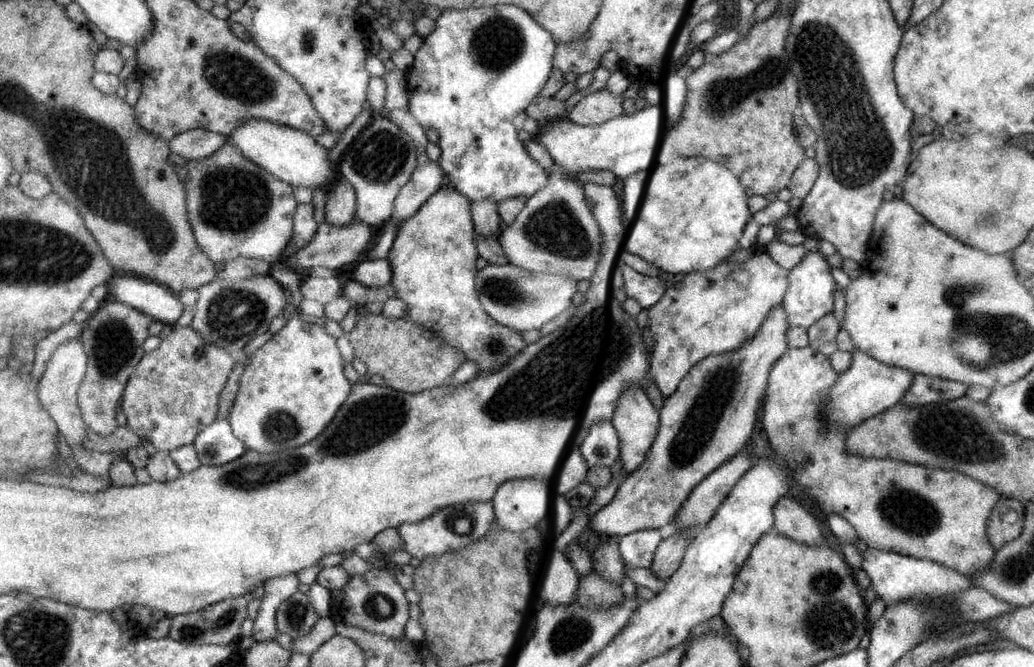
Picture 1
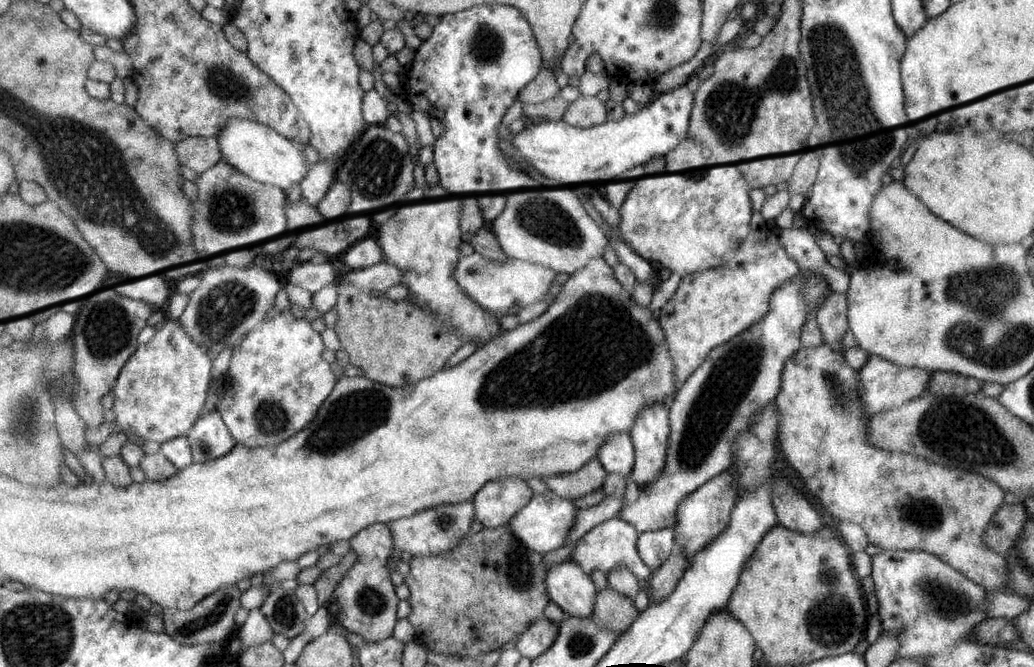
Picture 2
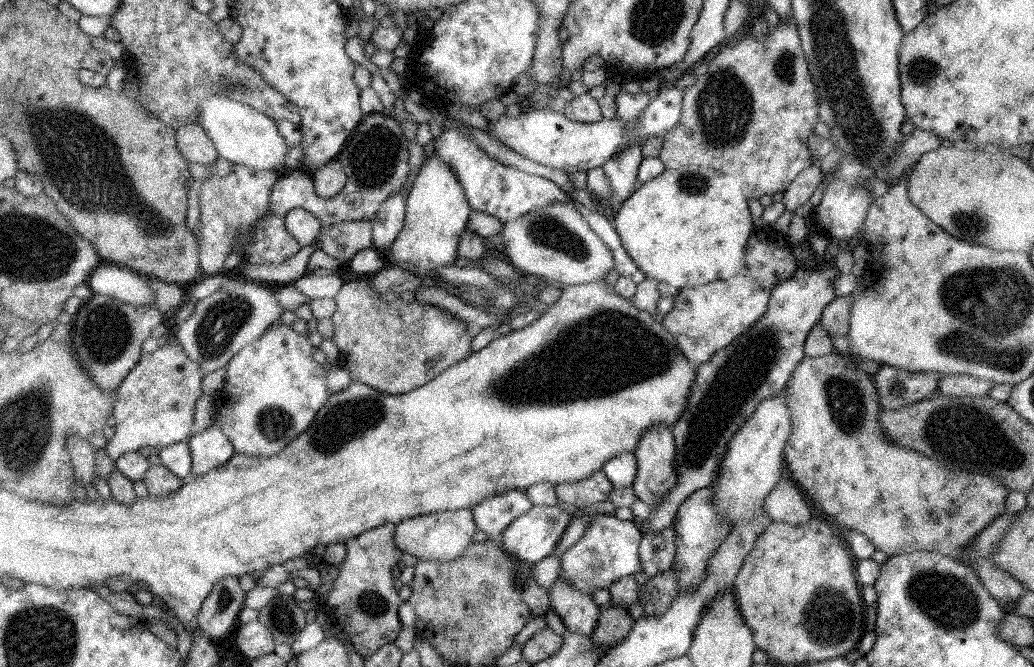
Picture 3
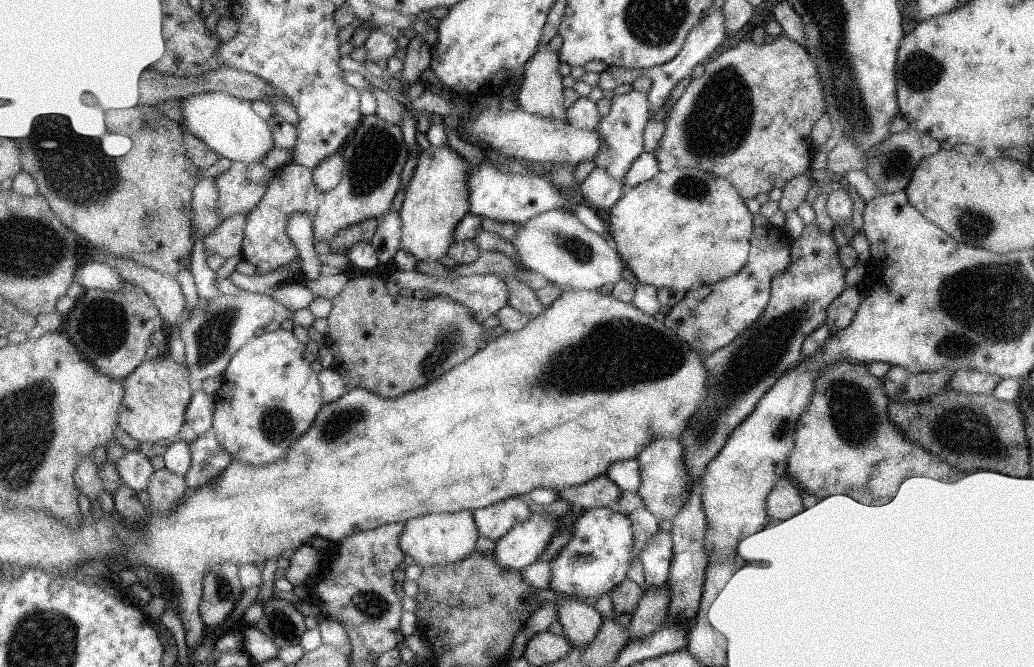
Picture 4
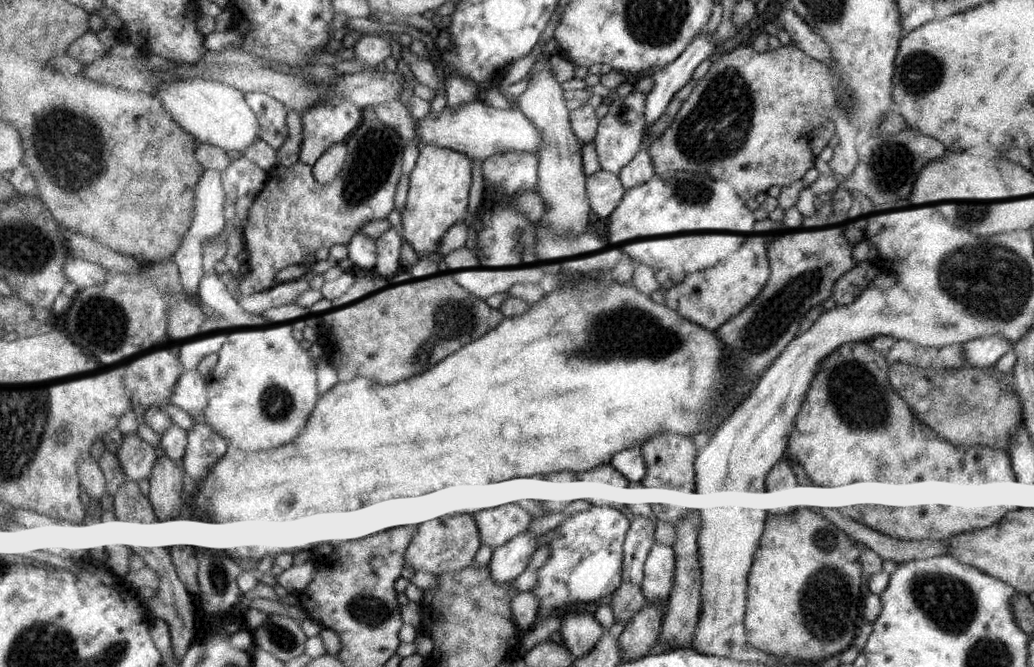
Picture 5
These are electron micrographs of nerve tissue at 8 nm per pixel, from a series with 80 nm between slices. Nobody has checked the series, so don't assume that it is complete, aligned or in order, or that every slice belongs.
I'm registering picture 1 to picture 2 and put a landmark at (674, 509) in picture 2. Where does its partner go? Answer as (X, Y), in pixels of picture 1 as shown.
(663, 510)

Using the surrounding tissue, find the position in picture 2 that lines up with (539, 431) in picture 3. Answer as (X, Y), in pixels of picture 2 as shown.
(538, 426)

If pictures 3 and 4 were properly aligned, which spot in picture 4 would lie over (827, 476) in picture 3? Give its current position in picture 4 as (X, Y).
(827, 476)

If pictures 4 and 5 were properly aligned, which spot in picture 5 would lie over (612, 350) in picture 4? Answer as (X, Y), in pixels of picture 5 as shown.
(610, 332)

